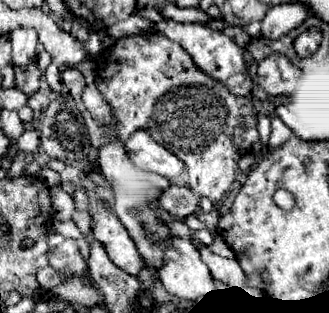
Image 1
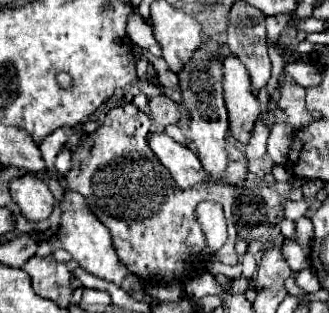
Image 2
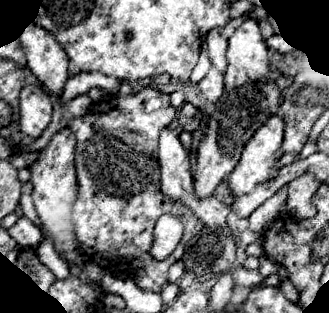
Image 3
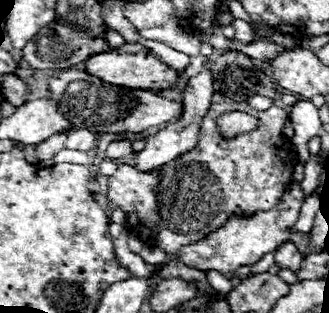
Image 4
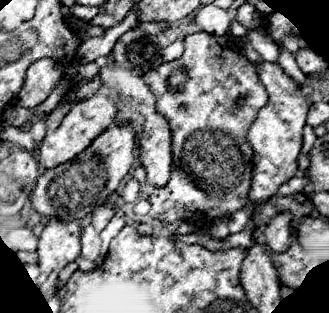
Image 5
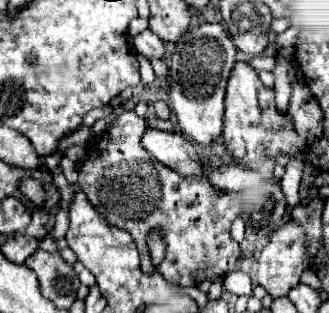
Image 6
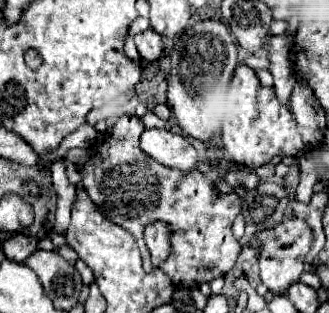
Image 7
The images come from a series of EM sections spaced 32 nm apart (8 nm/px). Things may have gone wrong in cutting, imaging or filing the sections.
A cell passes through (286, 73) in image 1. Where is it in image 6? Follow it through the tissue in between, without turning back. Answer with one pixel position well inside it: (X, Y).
(33, 189)

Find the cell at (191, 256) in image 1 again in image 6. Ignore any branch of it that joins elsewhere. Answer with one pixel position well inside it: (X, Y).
(170, 16)

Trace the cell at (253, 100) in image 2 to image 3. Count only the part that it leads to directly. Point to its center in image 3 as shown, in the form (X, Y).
(258, 163)

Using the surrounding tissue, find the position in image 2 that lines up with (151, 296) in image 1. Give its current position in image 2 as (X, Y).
(219, 27)

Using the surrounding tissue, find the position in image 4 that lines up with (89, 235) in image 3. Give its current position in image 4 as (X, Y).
(266, 196)

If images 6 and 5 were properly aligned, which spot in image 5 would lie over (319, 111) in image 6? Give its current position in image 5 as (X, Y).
(28, 71)

